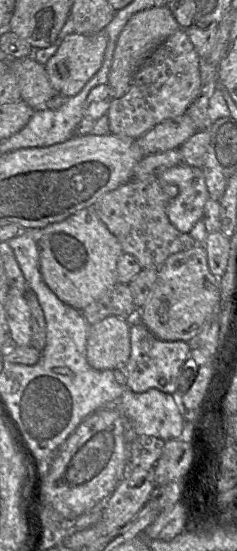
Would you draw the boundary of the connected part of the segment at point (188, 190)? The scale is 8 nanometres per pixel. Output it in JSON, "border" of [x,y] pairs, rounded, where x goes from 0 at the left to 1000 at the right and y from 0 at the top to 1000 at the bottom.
{"border":[[[755,298],[675,310],[662,319],[679,328],[679,336],[717,334],[751,341],[751,354],[717,363],[705,374],[705,392],[751,419],[802,425],[819,408],[857,396],[865,368],[886,359],[852,305]]]}

